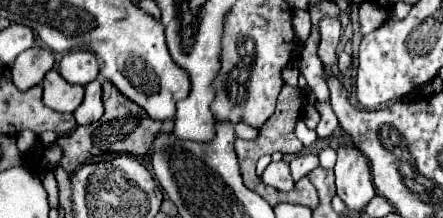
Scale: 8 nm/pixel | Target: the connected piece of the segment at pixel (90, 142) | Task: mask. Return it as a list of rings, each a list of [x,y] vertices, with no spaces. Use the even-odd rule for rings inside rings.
[[[112,82],[102,84],[102,100],[104,100],[104,116],[98,122],[88,124],[88,126],[78,126],[72,134],[58,138],[58,144],[64,150],[64,158],[62,158],[60,166],[66,172],[74,172],[80,164],[88,162],[90,156],[92,158],[102,156],[104,150],[130,152],[136,156],[144,156],[150,150],[152,140],[160,132],[162,122],[152,120],[138,104],[124,98],[124,94]]]

